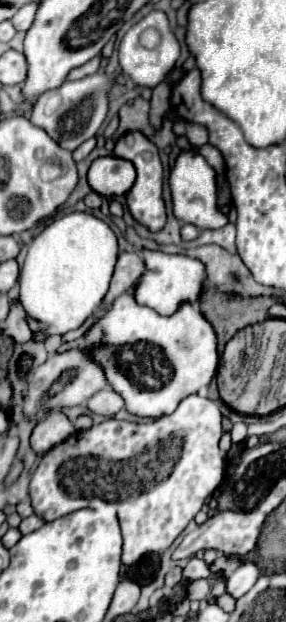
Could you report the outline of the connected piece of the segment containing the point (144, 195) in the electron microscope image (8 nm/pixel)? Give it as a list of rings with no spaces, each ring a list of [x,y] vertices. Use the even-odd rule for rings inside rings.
[[[128,133],[124,139],[120,139],[116,143],[116,149],[114,149],[114,155],[116,157],[122,157],[122,159],[128,159],[136,165],[136,173],[138,173],[138,179],[134,183],[134,187],[128,191],[126,199],[128,199],[128,209],[132,213],[132,217],[136,221],[140,221],[142,225],[146,225],[150,231],[158,231],[164,227],[166,223],[166,207],[164,207],[164,201],[162,201],[162,163],[160,163],[160,157],[158,157],[158,149],[154,143],[150,143],[142,133]]]

